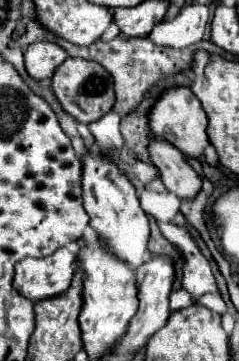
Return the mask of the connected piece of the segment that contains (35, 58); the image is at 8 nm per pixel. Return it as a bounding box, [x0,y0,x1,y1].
[24,43,66,79]

